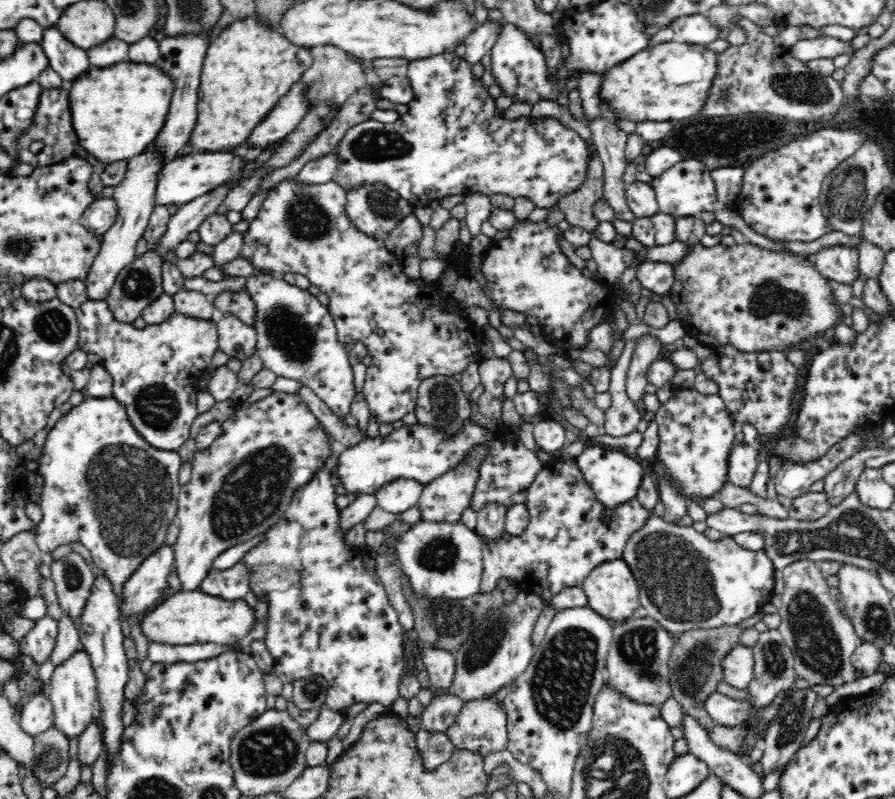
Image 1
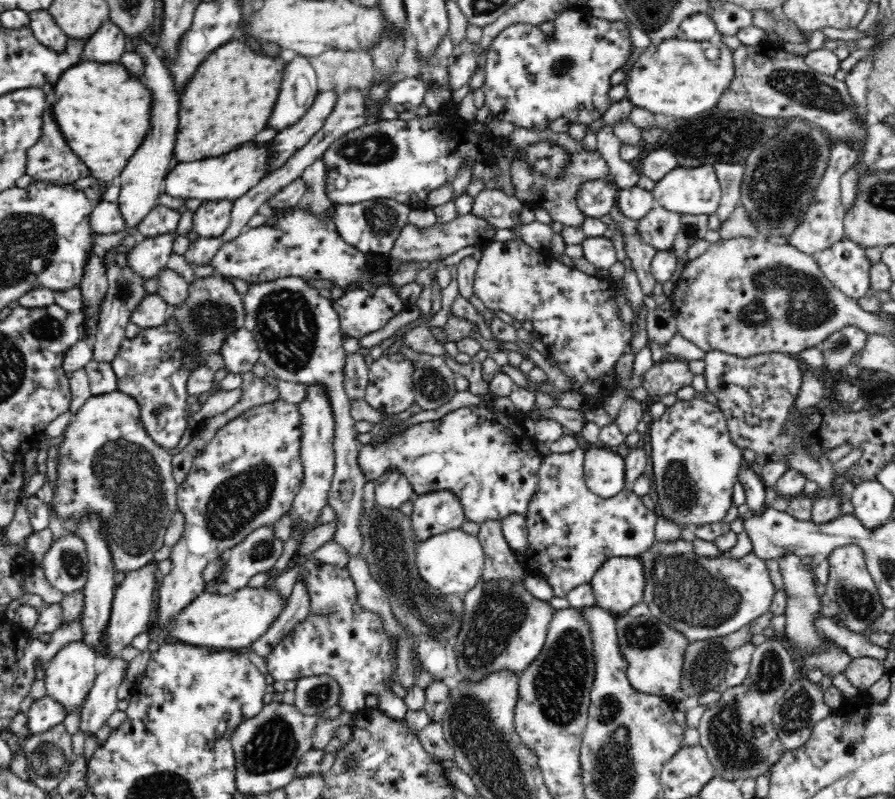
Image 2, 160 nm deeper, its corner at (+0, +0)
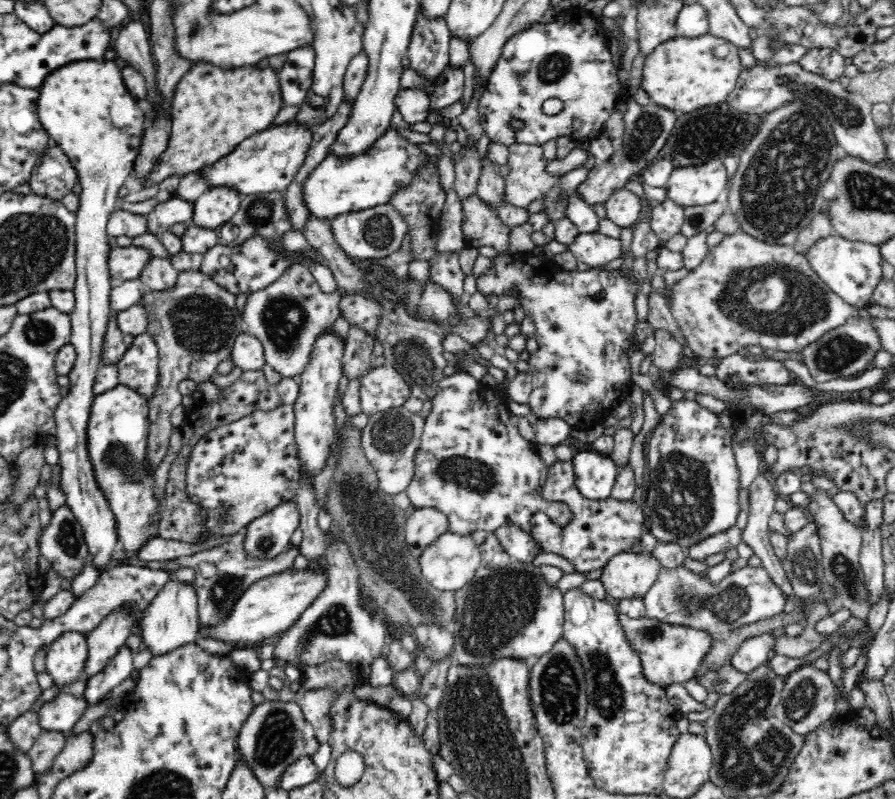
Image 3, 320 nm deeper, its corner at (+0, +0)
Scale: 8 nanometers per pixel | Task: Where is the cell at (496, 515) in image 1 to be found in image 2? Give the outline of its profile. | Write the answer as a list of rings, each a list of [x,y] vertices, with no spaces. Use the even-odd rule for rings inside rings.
[[[487,520],[480,525],[479,539],[484,552],[482,577],[484,580],[500,580],[500,578],[525,578],[523,565],[509,548],[503,536],[501,521]]]

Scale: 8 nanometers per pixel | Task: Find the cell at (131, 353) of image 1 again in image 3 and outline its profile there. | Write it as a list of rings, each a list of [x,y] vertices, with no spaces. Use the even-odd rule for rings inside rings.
[[[146,332],[135,336],[117,367],[120,384],[137,390],[148,400],[153,398],[158,380],[158,349],[152,336]]]

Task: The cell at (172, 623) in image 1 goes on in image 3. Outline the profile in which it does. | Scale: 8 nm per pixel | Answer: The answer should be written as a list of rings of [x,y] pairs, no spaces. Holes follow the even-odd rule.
[[[321,562],[316,568],[292,566],[257,580],[240,595],[229,615],[215,629],[207,630],[205,637],[233,644],[272,641],[284,634],[316,600],[327,585],[327,574],[326,566]]]

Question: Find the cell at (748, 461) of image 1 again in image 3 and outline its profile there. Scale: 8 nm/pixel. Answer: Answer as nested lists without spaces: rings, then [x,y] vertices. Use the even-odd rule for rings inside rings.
[[[765,471],[759,473],[752,482],[749,490],[748,522],[742,534],[742,541],[754,551],[754,555],[761,559],[772,580],[782,589],[784,596],[794,598],[790,581],[786,581],[784,569],[780,567],[780,559],[776,557],[769,542],[769,519],[774,512],[775,500],[778,492],[766,475]]]

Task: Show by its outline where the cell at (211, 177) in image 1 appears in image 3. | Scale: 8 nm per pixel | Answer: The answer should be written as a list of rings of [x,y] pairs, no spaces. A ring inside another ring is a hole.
[[[295,119],[282,124],[272,124],[266,130],[243,140],[230,154],[200,170],[209,188],[227,186],[243,196],[286,192],[297,170],[304,164],[313,139],[314,127],[305,124],[306,122],[296,122]]]

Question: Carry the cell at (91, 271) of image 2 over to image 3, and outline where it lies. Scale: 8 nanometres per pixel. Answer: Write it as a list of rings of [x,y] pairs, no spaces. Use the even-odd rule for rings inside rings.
[[[107,59],[77,61],[48,74],[44,78],[44,82],[38,87],[36,109],[38,109],[40,126],[46,130],[49,138],[57,142],[62,151],[68,155],[72,167],[76,169],[76,176],[82,190],[79,196],[79,209],[75,212],[75,261],[77,270],[77,279],[73,288],[75,306],[69,314],[71,320],[70,344],[76,349],[76,360],[74,360],[72,370],[67,374],[67,393],[62,396],[55,413],[56,431],[54,435],[60,456],[61,491],[65,494],[65,502],[82,527],[82,533],[88,544],[90,554],[94,556],[93,565],[98,570],[106,571],[110,566],[113,566],[110,556],[118,549],[120,539],[117,537],[116,515],[113,514],[109,500],[105,499],[104,493],[96,483],[94,465],[92,465],[92,459],[90,459],[88,453],[88,424],[92,401],[96,396],[93,391],[94,381],[97,370],[102,364],[103,340],[108,321],[112,316],[110,290],[114,286],[114,282],[110,280],[110,273],[108,272],[108,254],[111,248],[108,245],[107,222],[110,215],[115,211],[114,205],[118,201],[118,192],[122,188],[124,180],[130,174],[130,170],[135,166],[146,126],[144,114],[138,106],[138,101],[130,96],[128,90],[126,90],[120,68],[114,61]]]

